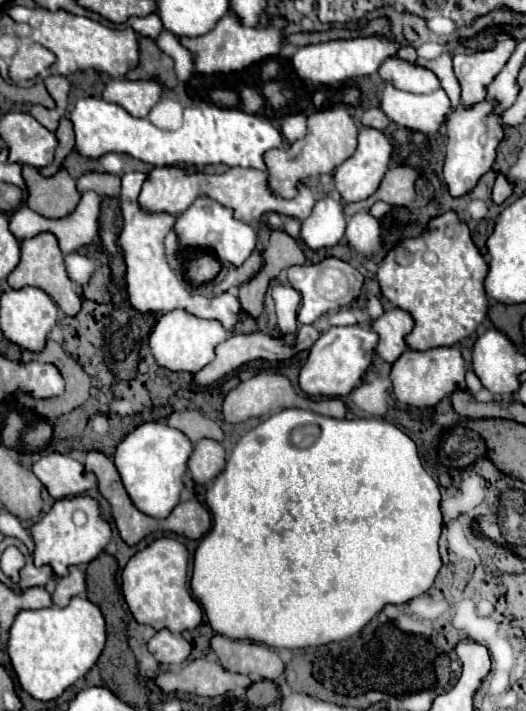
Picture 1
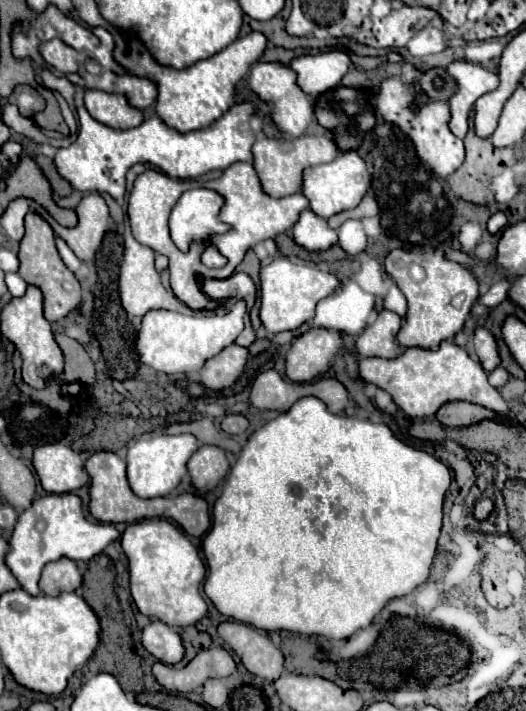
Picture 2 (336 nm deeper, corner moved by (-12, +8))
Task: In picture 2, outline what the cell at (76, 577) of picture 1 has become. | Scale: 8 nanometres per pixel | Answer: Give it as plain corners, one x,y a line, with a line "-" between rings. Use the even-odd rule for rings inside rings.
60,559
48,563
40,577
40,589
46,595
58,595
60,591
78,591
82,585
82,575
72,559

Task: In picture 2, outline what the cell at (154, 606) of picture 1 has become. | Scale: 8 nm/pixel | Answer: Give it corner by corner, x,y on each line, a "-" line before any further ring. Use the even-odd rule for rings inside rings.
168,519
132,523
122,535
122,549
130,563
130,591
142,615
156,617
170,627
194,625
206,615
208,605
200,595
206,569
198,549
178,525

